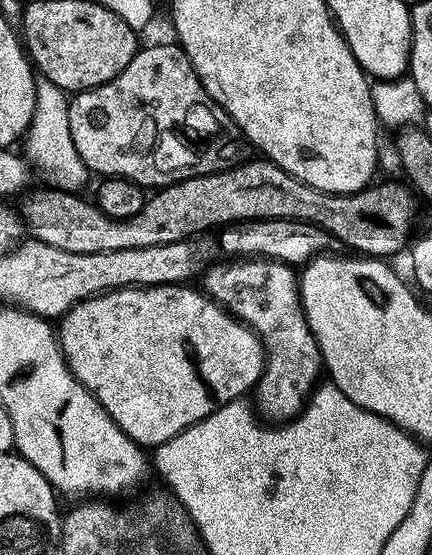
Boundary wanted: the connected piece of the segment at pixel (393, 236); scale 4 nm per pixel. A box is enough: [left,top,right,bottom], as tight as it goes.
[16,160,416,260]

